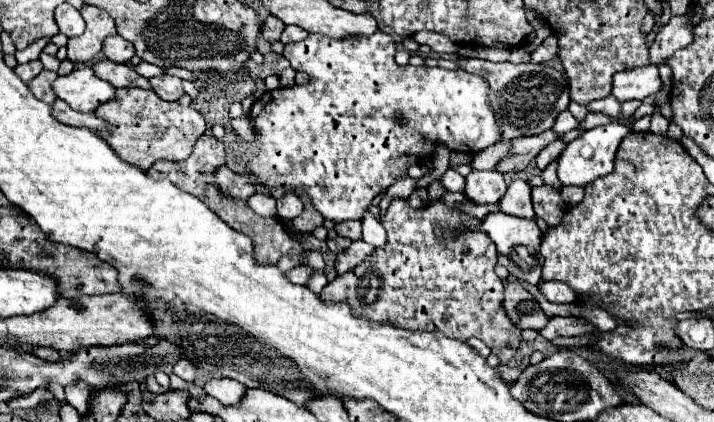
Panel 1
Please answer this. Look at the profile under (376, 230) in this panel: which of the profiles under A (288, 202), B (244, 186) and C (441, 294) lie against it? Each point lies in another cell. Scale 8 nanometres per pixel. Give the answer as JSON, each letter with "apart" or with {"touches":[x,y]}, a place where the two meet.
{"A":"apart","B":"apart","C":{"touches":[385,232]}}

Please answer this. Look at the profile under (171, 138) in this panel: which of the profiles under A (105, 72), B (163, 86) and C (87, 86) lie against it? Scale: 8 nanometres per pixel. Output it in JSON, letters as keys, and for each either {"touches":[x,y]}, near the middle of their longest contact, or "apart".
{"A":{"touches":[136,87]},"B":{"touches":[161,97]},"C":{"touches":[106,101]}}

